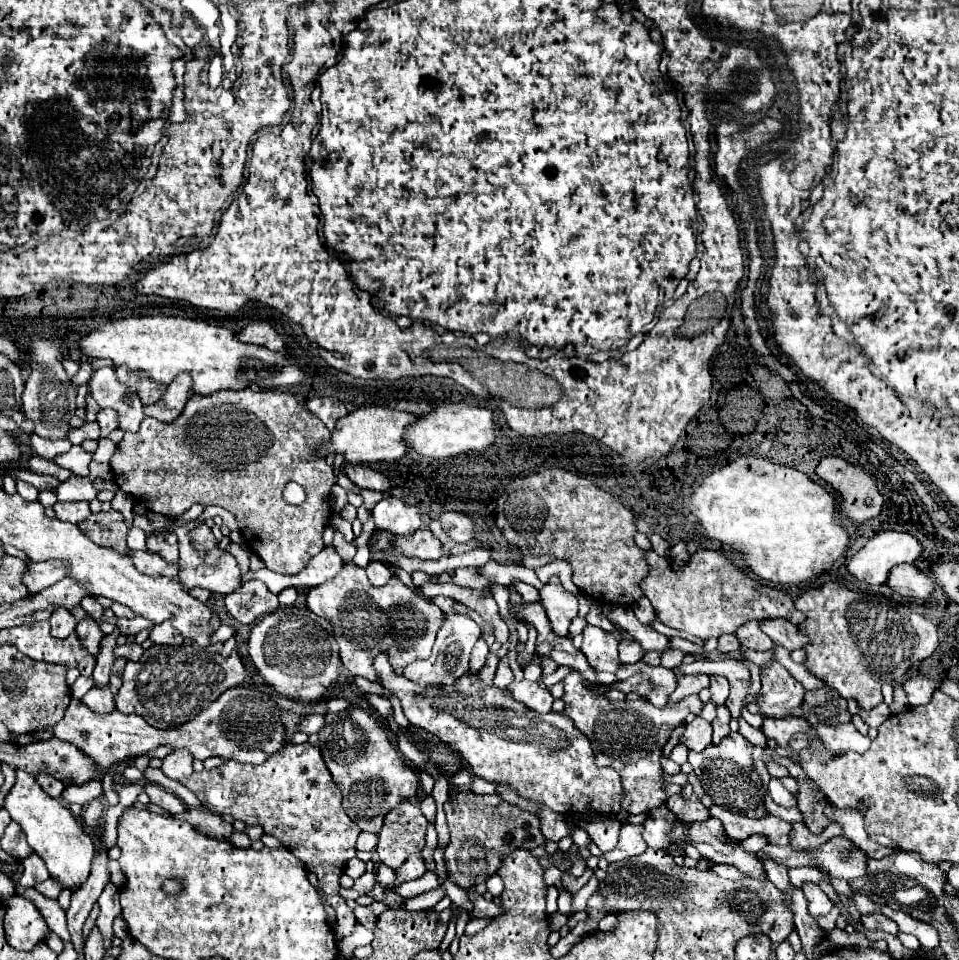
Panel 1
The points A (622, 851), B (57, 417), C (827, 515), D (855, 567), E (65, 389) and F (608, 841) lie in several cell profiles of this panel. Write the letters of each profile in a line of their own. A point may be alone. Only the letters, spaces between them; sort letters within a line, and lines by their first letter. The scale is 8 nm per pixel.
A
B E
C
D
F

